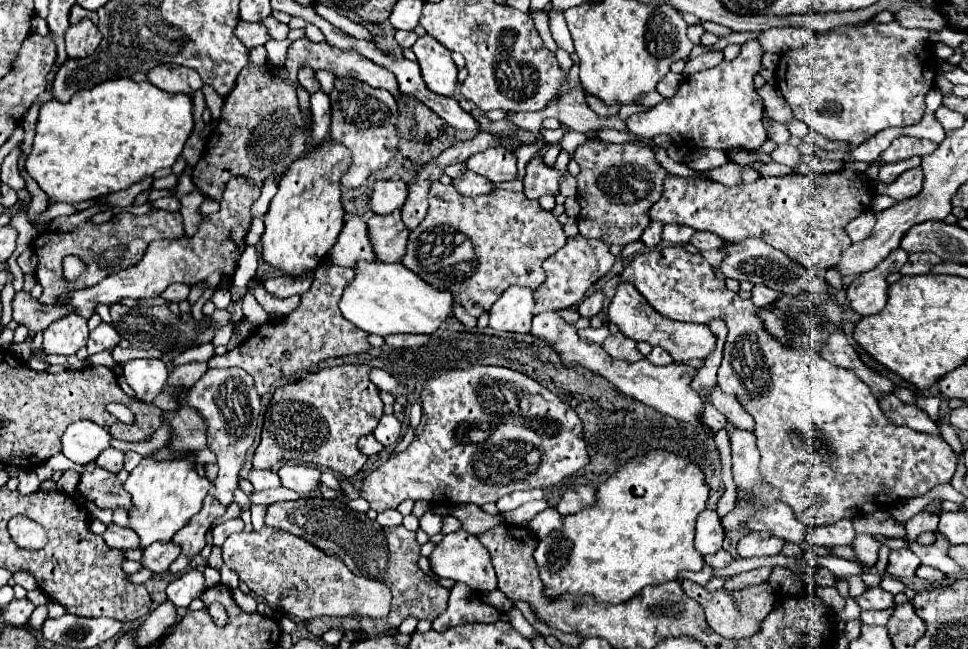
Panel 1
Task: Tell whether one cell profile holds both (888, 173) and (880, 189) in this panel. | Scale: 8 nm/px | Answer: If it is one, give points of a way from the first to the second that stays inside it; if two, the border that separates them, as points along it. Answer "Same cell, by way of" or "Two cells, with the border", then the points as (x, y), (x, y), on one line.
Two cells, with the border (878, 181), (888, 184), (892, 183), (905, 171), (920, 166)

